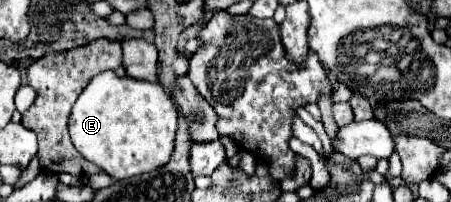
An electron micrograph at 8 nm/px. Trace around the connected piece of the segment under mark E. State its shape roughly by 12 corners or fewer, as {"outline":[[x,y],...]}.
{"outline":[[95,75],[69,133],[113,179],[169,161],[161,83]]}

